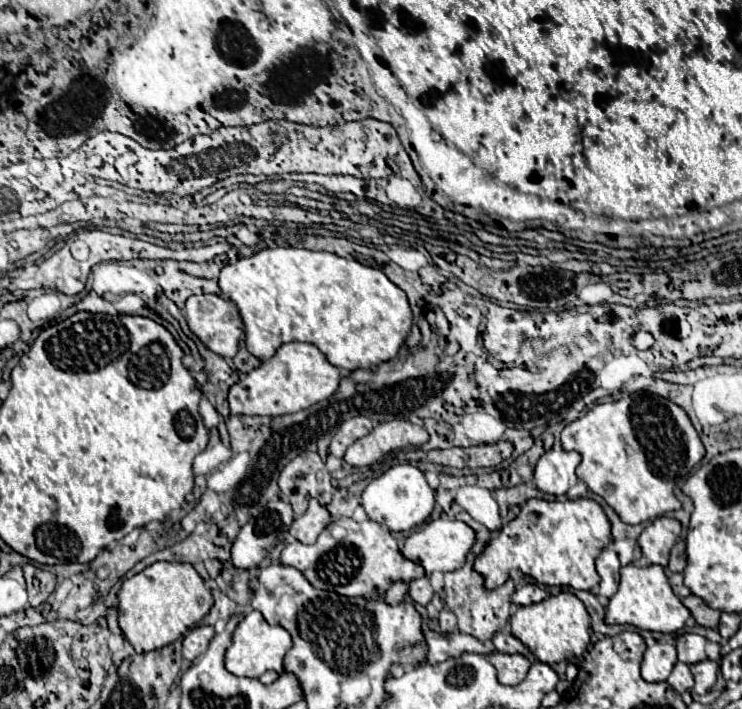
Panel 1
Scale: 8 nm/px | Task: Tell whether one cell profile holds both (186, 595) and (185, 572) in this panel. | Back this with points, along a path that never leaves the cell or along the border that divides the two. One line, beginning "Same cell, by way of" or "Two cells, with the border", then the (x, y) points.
Same cell, by way of (190, 596)

